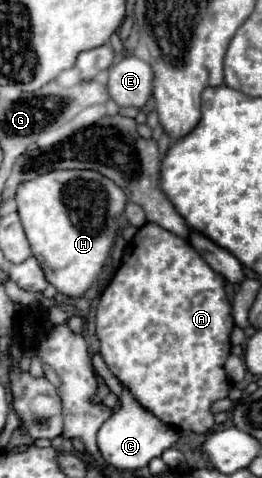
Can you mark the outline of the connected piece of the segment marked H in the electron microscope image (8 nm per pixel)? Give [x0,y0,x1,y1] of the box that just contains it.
[16,170,126,298]

